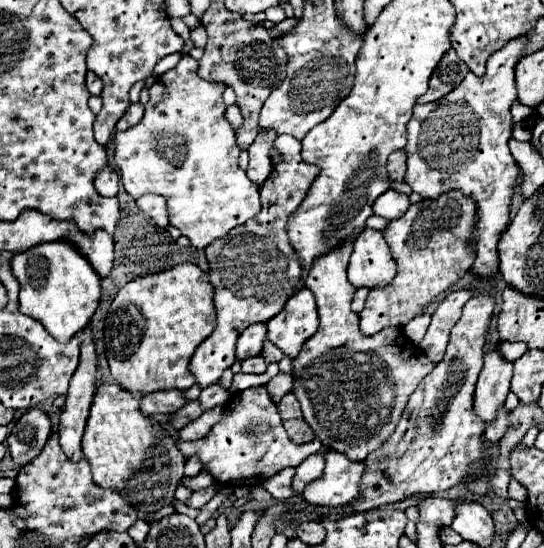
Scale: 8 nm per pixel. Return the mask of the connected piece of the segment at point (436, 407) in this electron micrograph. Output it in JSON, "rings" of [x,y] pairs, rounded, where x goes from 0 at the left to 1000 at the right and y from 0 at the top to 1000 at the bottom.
{"rings":[[[886,529],[857,551],[849,580],[831,599],[816,657],[776,693],[765,715],[757,715],[721,799],[673,836],[673,865],[662,880],[665,905],[632,923],[625,938],[695,927],[699,920],[768,901],[813,898],[860,876],[879,858],[890,858],[893,774],[868,748],[868,730],[879,679],[886,675],[886,646],[908,580],[908,558],[904,529]]]}

